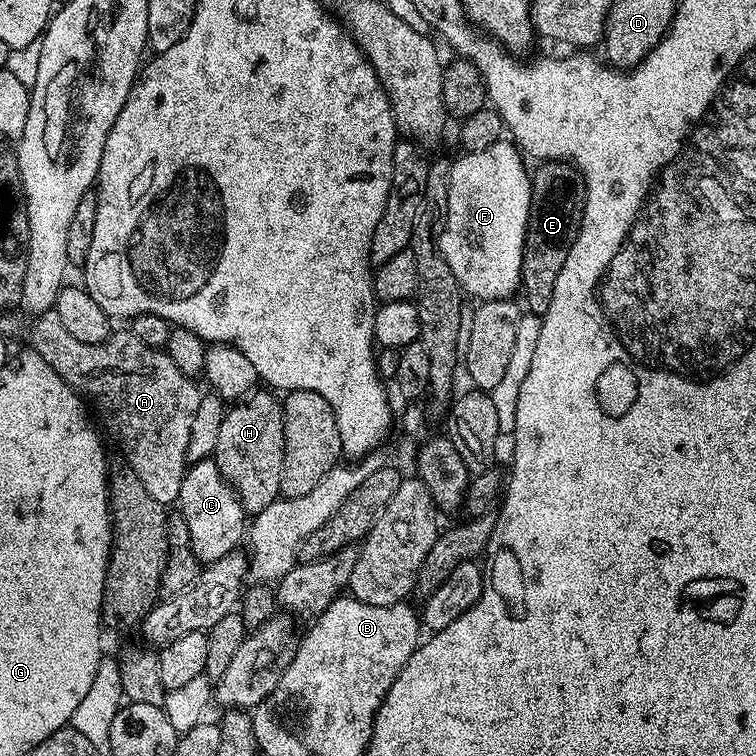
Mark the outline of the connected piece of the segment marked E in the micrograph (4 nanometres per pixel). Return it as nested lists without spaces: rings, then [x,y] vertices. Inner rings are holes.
[[[550,160],[539,165],[532,177],[532,209],[528,215],[528,237],[524,239],[524,257],[520,288],[524,292],[523,303],[528,303],[527,311],[543,314],[548,311],[548,303],[554,294],[554,282],[562,274],[562,265],[566,263],[566,254],[578,230],[584,213],[584,182],[571,163],[562,160]]]

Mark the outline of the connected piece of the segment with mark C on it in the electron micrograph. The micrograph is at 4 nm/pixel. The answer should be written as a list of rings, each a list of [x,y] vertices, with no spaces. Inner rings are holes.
[[[215,459],[197,460],[182,478],[182,490],[178,511],[186,518],[188,541],[201,565],[213,564],[218,558],[237,551],[246,536],[246,513],[236,497],[236,491],[228,485]]]

